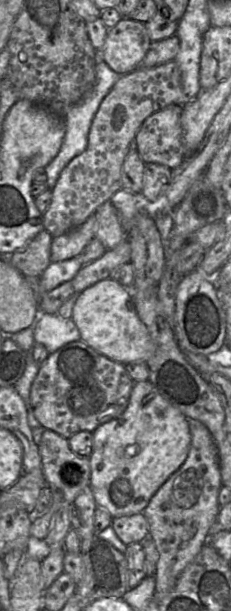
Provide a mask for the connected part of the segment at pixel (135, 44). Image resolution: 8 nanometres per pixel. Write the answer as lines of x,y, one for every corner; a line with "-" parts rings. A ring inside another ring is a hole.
123,17
108,29
99,55
113,71
125,75
140,66
151,43
145,23

